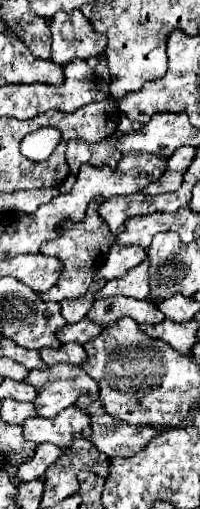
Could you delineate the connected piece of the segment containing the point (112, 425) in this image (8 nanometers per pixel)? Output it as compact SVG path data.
M80 396L76 406L90 414L92 442L100 452L108 454L108 458L128 458L138 454L152 438L160 434L160 430L152 426L130 426L110 418L98 400L88 404L88 398Z

